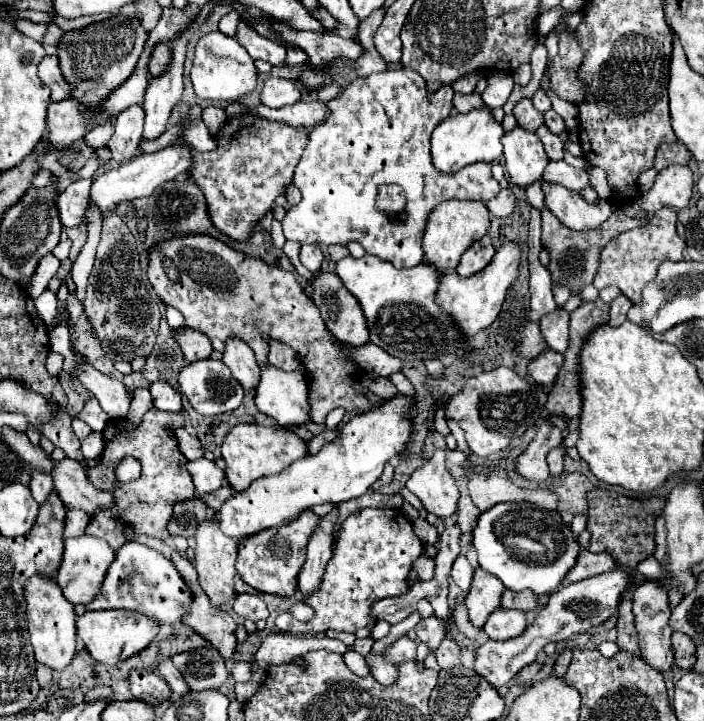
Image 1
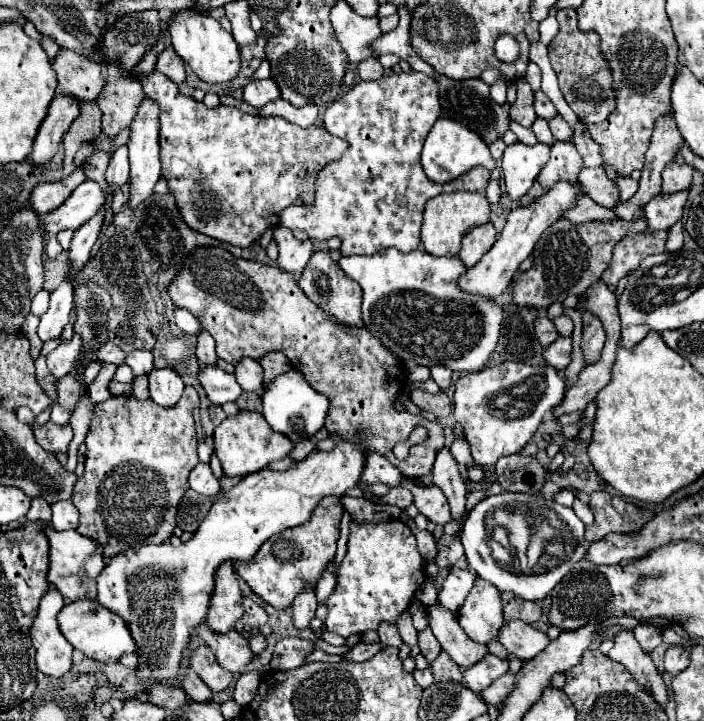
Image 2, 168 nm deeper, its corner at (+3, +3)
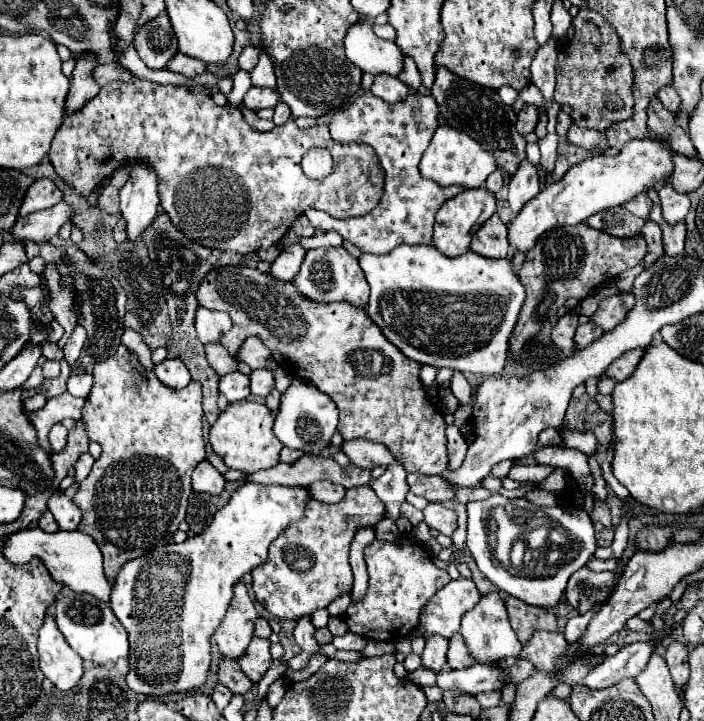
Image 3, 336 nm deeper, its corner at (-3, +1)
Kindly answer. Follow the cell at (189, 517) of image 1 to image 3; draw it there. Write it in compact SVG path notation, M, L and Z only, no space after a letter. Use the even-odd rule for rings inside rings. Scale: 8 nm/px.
M194 492L190 496L190 504L188 504L188 512L186 512L186 522L190 526L190 530L194 534L200 534L202 530L206 530L206 526L210 526L216 510L220 506L224 506L226 502L226 494L220 496L210 496L210 494L202 494L202 492Z

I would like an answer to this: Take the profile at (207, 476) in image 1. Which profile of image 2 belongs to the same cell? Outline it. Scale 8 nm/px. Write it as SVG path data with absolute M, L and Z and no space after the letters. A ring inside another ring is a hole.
M200 462L192 472L190 472L190 488L198 494L204 494L204 496L214 496L218 490L220 490L220 484L218 480L214 478L212 470L210 470L210 464L204 464Z

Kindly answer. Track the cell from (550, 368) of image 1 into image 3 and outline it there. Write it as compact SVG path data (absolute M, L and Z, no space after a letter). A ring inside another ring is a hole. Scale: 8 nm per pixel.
M586 322L586 324L578 326L574 340L576 340L576 346L578 348L586 348L594 340L598 340L602 334L604 334L604 330L598 330L598 326L594 326L594 322Z

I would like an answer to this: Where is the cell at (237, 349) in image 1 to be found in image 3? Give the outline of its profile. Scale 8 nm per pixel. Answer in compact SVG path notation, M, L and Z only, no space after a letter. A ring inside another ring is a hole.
M260 368L260 370L254 370L250 374L250 390L254 396L262 396L266 398L270 394L270 390L274 388L274 374L272 370L268 368Z

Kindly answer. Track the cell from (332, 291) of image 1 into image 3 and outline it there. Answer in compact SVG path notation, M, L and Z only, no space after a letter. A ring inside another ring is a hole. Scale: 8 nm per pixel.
M344 246L338 248L314 248L306 252L300 272L294 276L294 286L310 300L316 302L348 302L352 306L364 308L368 304L368 282L356 258Z

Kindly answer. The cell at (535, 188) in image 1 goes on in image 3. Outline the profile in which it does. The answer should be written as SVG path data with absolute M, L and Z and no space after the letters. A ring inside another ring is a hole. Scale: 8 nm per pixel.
M608 208L608 210L602 210L594 216L590 216L586 220L586 224L590 228L596 228L596 230L602 230L610 236L616 236L616 238L632 238L632 236L638 236L642 232L642 226L644 226L644 218L638 218L634 214L630 214L626 208Z

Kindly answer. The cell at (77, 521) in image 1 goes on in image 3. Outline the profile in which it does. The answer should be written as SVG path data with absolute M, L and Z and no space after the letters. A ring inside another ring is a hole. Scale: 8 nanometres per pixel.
M56 492L50 498L48 510L54 514L60 530L74 530L74 528L78 528L82 514L80 514L78 506L64 492Z

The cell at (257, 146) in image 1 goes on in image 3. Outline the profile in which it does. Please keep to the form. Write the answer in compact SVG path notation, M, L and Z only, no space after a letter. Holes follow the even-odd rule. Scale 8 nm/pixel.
M138 78L132 82L110 82L102 86L102 90L82 106L82 110L70 114L54 136L48 158L58 176L82 196L92 194L92 190L122 164L148 164L158 176L160 206L174 226L186 234L186 238L202 246L238 254L268 250L278 244L288 234L292 222L308 208L324 210L334 218L364 216L378 204L384 186L382 166L378 166L374 150L358 142L334 142L326 124L302 130L294 120L288 120L284 126L274 126L270 132L258 132L246 124L240 108L230 104L216 106L210 94L190 92L184 86L140 82ZM314 146L330 150L336 164L336 170L324 180L310 180L300 168L302 156Z

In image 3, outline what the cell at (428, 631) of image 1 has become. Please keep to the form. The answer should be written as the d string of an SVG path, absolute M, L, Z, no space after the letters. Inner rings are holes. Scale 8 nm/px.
M428 636L426 648L422 652L422 666L440 672L446 666L446 652L448 652L448 642L442 636Z

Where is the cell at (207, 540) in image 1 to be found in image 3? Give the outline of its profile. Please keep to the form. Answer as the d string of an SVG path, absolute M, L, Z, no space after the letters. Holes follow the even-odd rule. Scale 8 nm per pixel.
M244 582L234 586L234 598L226 612L226 618L214 632L214 642L220 648L220 654L230 660L240 660L246 654L246 648L254 636L254 622L258 614Z

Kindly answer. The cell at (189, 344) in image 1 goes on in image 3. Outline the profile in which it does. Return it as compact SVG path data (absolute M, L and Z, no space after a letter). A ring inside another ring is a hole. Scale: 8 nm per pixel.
M208 344L206 346L206 356L208 356L208 362L210 366L220 374L228 374L228 372L236 372L238 370L238 360L234 356L228 354L228 350L222 346L222 344Z

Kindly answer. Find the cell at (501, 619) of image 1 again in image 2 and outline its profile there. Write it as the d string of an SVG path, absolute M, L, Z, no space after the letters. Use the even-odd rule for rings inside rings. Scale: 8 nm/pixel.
M510 620L500 628L500 640L498 640L510 656L516 656L520 660L532 660L548 646L548 636L530 624L522 620Z

